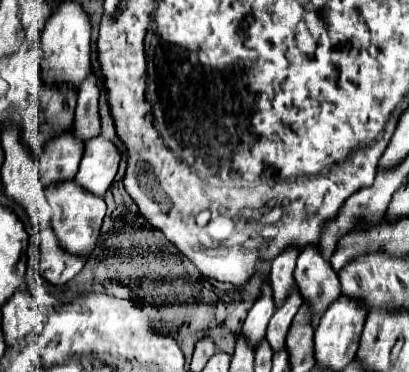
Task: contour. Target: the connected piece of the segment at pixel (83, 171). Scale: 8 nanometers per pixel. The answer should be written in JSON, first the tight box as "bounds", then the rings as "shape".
{"bounds":[76,134,120,196],"shape":[[[102,134],[86,142],[86,150],[76,174],[76,182],[86,190],[104,196],[112,184],[120,164],[120,148],[116,140],[110,140]]]}

